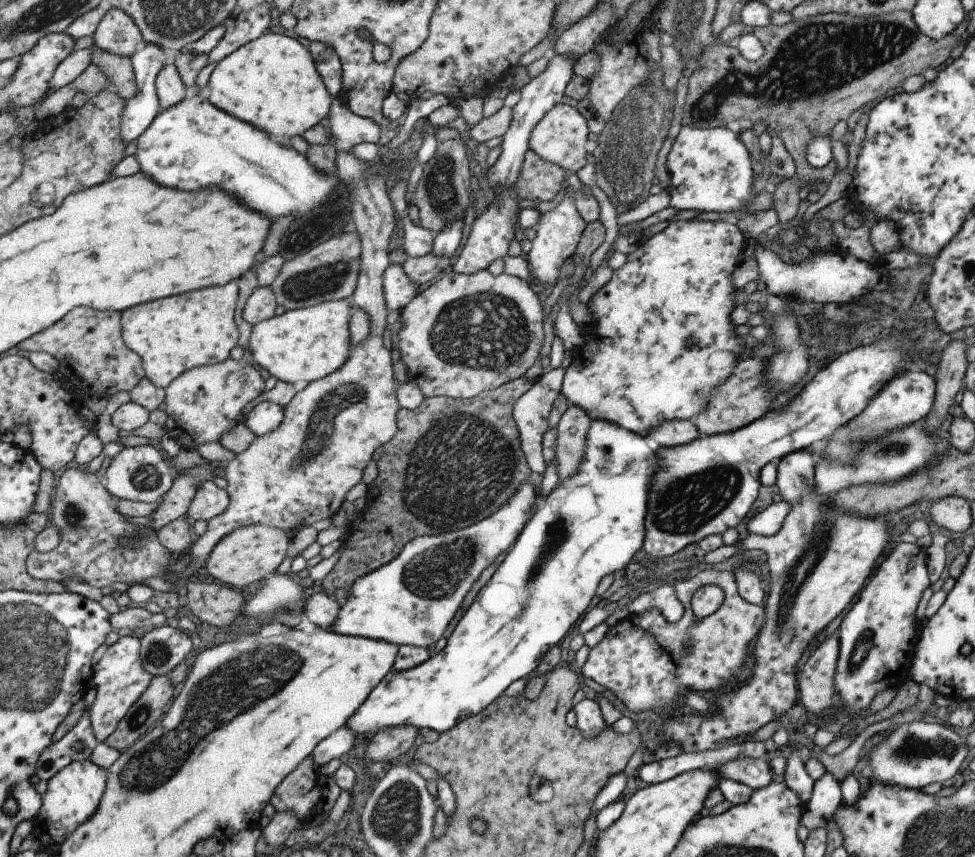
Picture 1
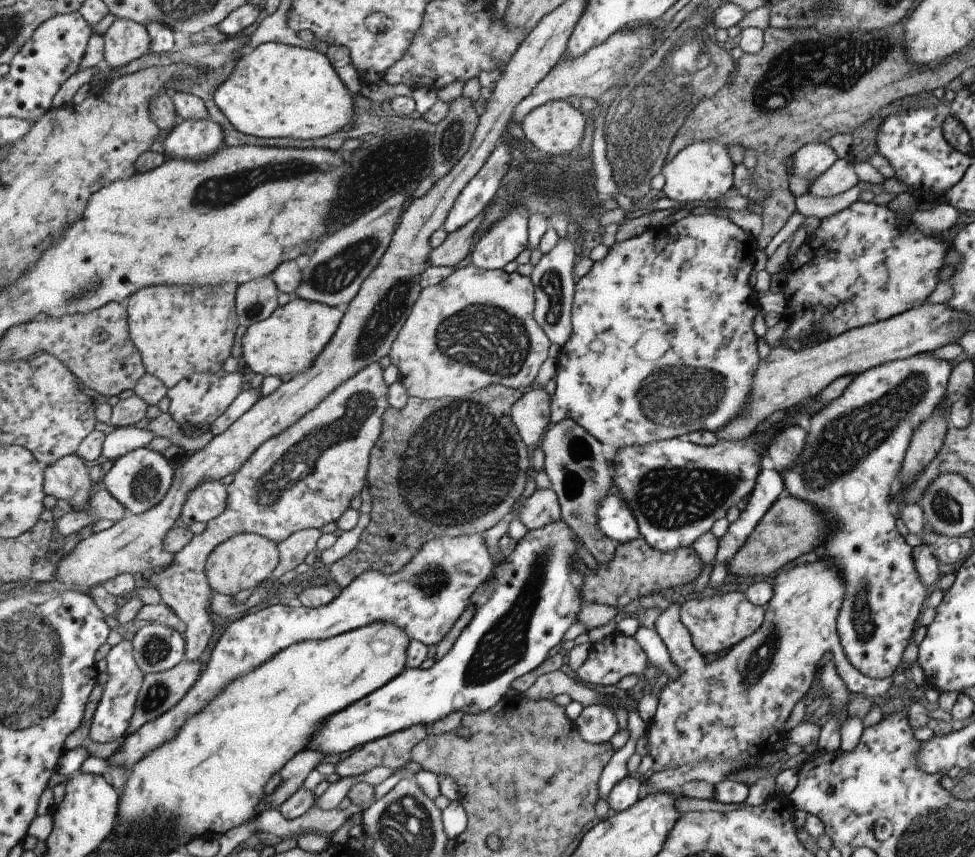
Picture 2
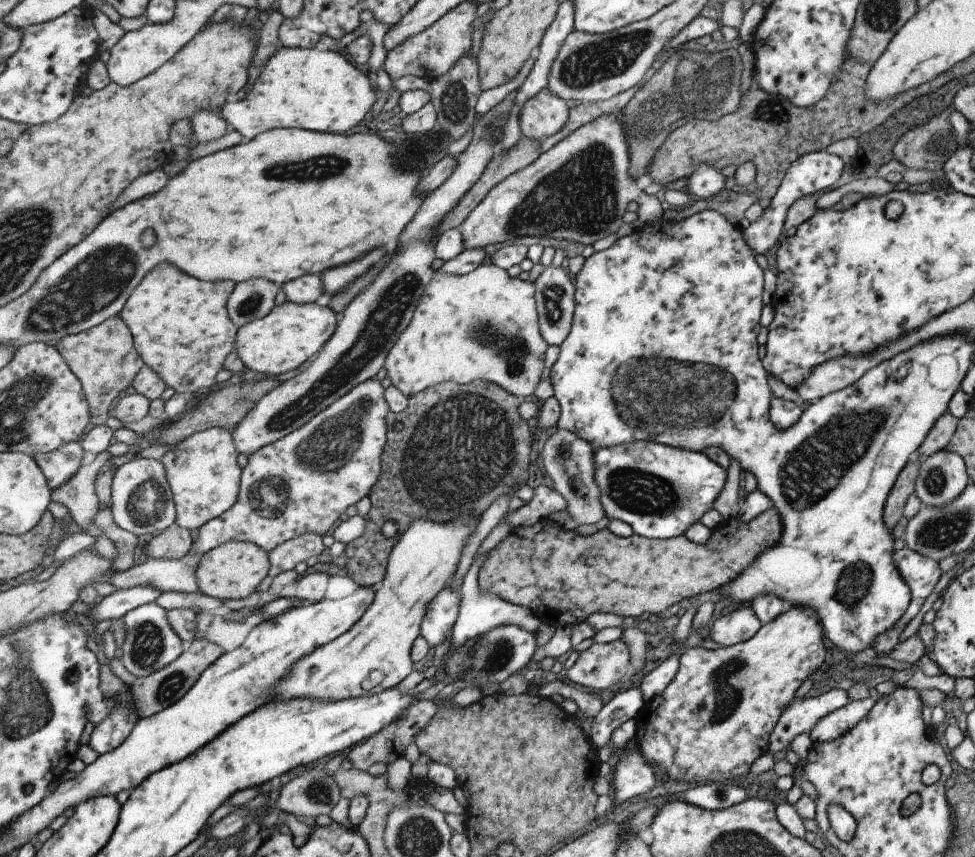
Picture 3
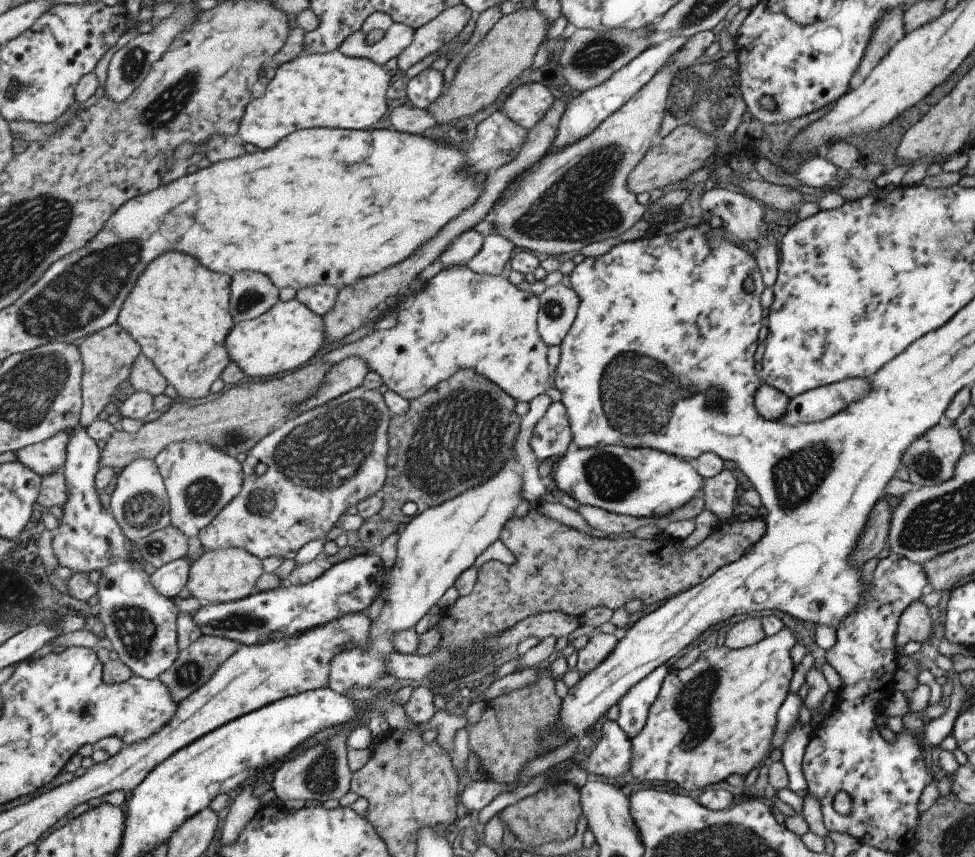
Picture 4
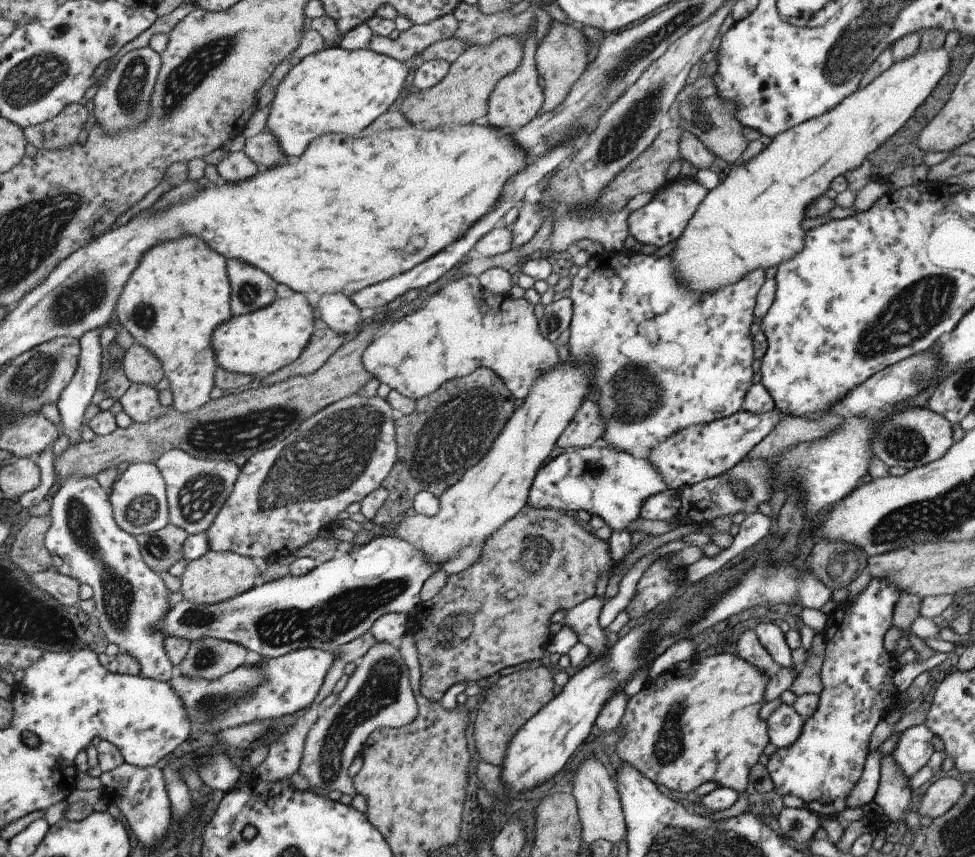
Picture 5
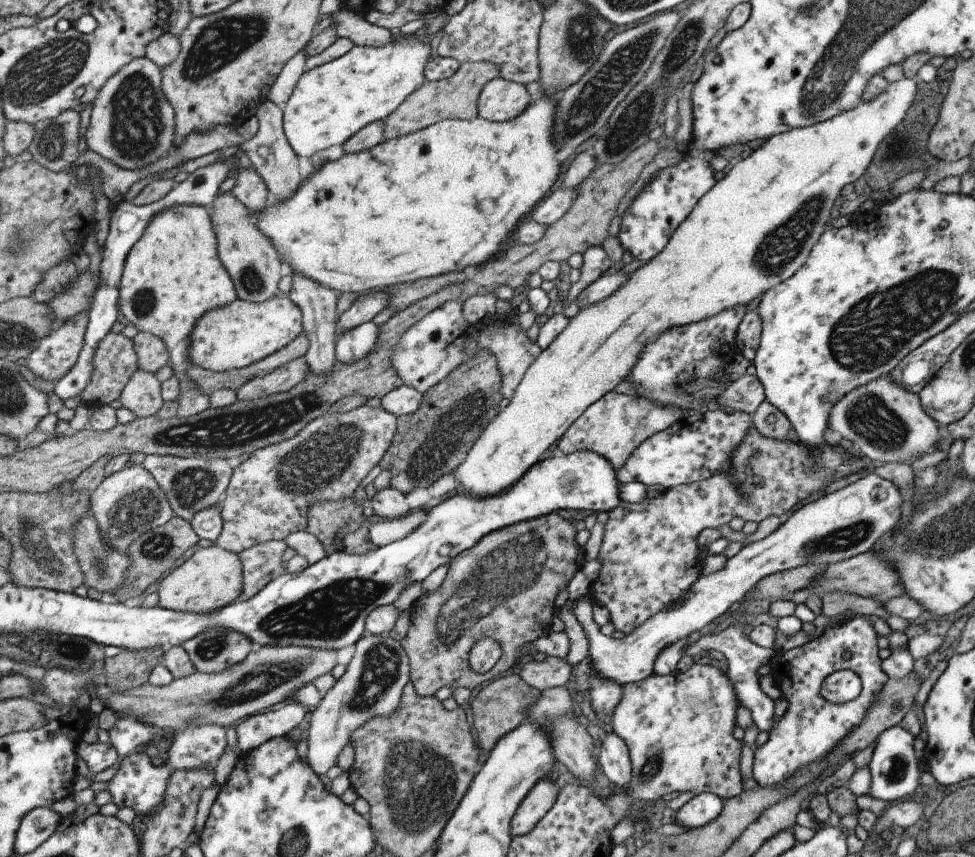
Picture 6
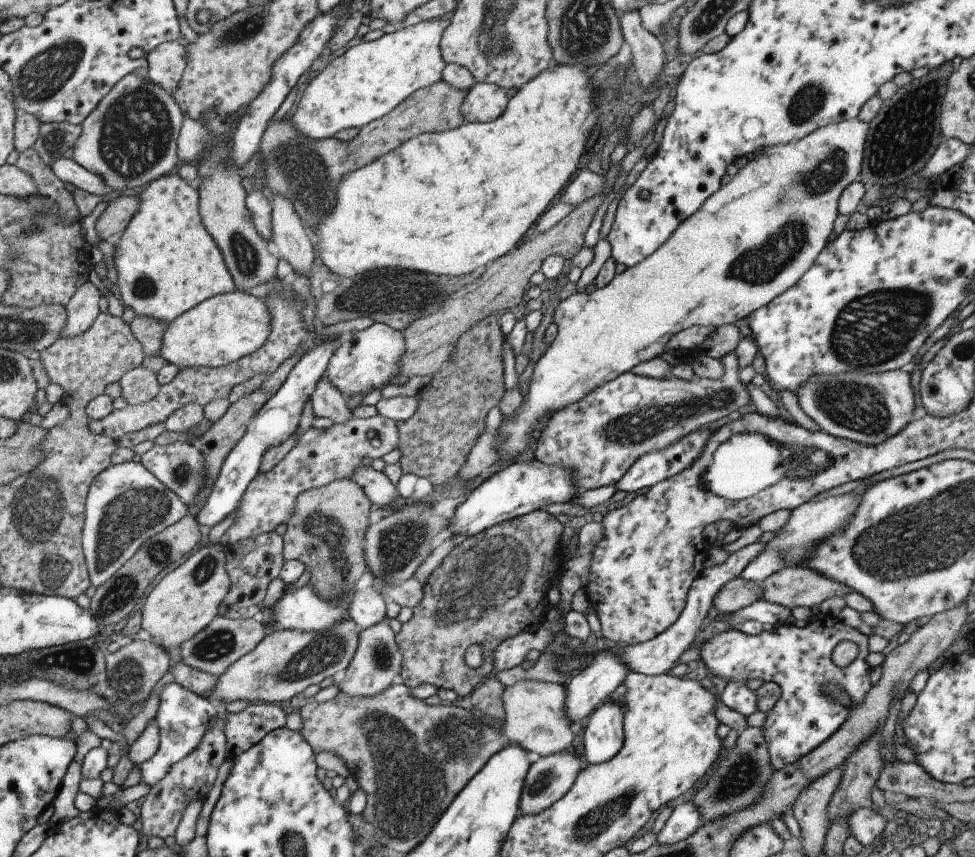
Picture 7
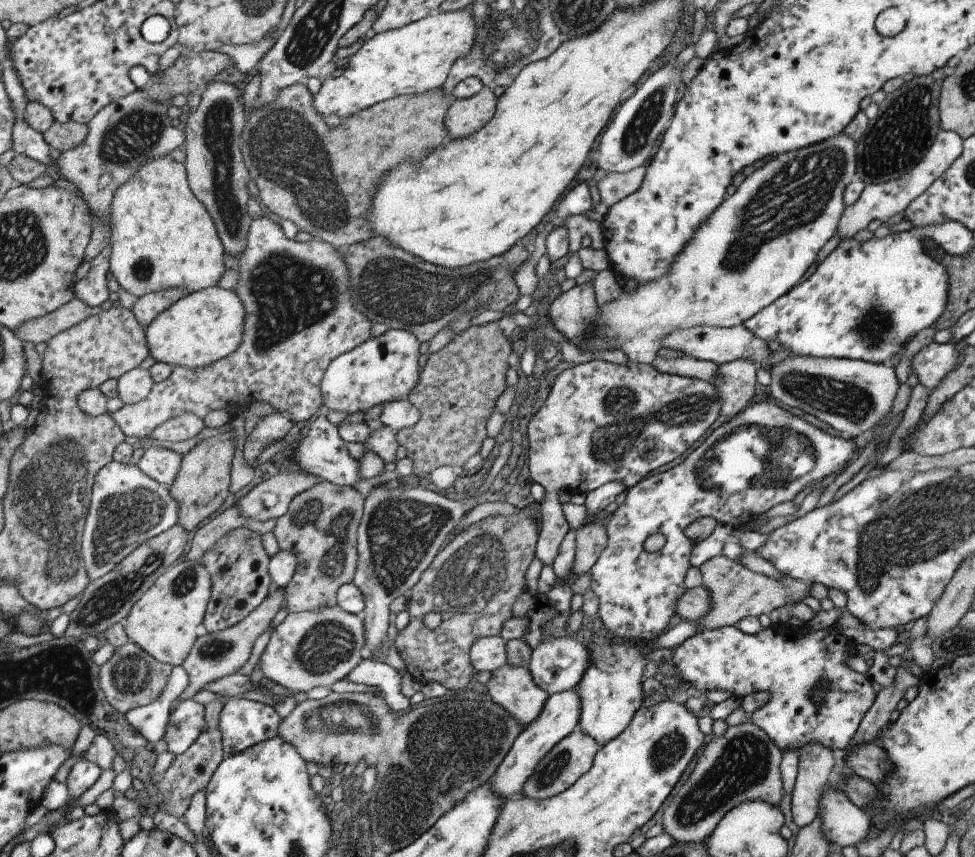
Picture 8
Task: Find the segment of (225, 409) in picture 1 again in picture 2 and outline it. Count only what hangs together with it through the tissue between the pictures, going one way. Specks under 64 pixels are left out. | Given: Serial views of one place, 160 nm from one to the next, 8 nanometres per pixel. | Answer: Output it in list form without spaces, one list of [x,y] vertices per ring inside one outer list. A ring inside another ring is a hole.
[[[219,370],[215,374],[193,373],[181,379],[175,386],[167,389],[167,398],[169,398],[168,412],[171,418],[174,418],[183,425],[184,428],[194,427],[194,422],[206,420],[213,421],[219,416],[231,401],[239,394],[243,377],[241,373],[233,371],[232,373]]]

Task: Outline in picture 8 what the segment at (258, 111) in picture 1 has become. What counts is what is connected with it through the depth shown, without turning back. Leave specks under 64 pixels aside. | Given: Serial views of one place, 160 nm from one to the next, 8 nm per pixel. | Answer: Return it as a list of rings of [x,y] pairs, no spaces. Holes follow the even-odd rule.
[[[466,8],[455,12],[437,10],[402,28],[375,34],[363,42],[347,61],[339,63],[339,66],[342,65],[341,75],[333,78],[330,75],[325,77],[319,90],[312,96],[311,106],[313,106],[315,114],[319,114],[322,119],[329,114],[335,114],[342,121],[383,101],[401,96],[424,94],[439,89],[445,82],[455,58],[467,56],[471,52],[475,41],[475,32],[473,16]]]

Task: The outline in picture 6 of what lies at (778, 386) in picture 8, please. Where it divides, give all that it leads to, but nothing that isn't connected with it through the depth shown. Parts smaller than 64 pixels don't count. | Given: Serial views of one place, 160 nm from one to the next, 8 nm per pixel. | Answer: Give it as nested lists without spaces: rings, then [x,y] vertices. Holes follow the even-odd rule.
[[[880,376],[878,379],[867,381],[863,386],[846,392],[830,406],[828,427],[853,444],[859,454],[871,462],[872,468],[881,466],[885,462],[910,463],[915,458],[936,449],[939,440],[939,425],[923,412],[917,394],[905,390],[905,387],[894,383],[889,377]]]

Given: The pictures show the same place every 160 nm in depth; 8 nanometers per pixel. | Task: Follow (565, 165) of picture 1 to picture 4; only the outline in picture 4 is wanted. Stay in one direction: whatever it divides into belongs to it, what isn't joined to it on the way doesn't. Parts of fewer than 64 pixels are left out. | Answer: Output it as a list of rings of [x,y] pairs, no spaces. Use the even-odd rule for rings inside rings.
[[[541,83],[517,86],[503,101],[500,109],[517,126],[529,130],[550,109],[553,95]]]

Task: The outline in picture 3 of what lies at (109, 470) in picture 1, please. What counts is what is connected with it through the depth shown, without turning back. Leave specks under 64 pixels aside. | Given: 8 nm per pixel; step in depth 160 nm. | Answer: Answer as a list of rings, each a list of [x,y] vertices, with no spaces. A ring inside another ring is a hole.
[[[138,459],[114,469],[110,482],[110,511],[119,528],[144,540],[173,524],[174,504],[159,460]]]

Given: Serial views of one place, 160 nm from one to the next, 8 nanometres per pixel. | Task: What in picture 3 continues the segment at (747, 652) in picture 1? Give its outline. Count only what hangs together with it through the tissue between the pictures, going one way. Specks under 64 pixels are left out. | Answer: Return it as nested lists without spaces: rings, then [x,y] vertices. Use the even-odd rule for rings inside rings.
[[[740,606],[725,616],[717,617],[711,624],[709,636],[719,646],[730,647],[751,638],[760,629],[761,622],[749,606]],[[619,639],[605,644],[593,643],[578,654],[574,664],[567,669],[566,676],[567,681],[572,685],[593,692],[609,688],[619,682],[625,682],[631,676],[629,652]]]

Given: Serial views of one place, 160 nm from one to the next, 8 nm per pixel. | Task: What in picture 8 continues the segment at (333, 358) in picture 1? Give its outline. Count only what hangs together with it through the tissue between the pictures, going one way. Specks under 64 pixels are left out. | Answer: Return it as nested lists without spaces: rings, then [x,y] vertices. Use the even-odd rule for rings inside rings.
[[[218,286],[192,292],[171,304],[167,310],[155,316],[144,330],[149,356],[155,363],[197,369],[219,362],[235,352],[243,336],[243,302],[231,290]]]

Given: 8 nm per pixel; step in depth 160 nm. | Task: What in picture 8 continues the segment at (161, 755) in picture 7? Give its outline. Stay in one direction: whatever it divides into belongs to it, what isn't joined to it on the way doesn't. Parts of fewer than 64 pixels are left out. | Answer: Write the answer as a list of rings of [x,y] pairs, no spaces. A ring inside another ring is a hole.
[[[229,697],[219,712],[219,734],[224,757],[277,737],[279,716],[269,705]],[[183,700],[171,707],[164,741],[169,754],[182,754],[192,743],[197,734],[205,728],[205,706],[194,700]]]

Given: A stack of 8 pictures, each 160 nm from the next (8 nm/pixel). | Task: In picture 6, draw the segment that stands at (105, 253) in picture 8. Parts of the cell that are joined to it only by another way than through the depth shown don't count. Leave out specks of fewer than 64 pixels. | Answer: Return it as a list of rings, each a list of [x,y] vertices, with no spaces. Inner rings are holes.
[[[83,311],[62,325],[55,325],[24,358],[26,366],[35,376],[52,383],[60,379],[78,359],[87,323],[88,312]]]

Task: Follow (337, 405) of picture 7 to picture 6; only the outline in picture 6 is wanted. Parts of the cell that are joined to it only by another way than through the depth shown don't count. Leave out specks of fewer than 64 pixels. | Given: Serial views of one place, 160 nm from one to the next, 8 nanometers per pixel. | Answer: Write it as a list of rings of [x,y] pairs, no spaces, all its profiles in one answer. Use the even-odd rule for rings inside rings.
[[[293,271],[287,272],[291,277],[291,287],[288,298],[299,309],[301,315],[302,330],[305,331],[309,341],[308,348],[302,356],[305,359],[308,372],[311,375],[325,375],[330,373],[334,365],[334,324],[339,314],[336,312],[335,293],[316,280],[305,276],[303,273]]]

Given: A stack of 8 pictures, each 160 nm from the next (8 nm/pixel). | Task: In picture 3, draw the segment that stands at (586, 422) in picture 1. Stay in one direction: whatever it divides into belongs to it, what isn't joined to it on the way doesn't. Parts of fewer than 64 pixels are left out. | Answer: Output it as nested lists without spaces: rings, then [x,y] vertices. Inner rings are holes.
[[[557,429],[545,440],[541,450],[540,465],[547,474],[557,491],[567,501],[566,511],[579,524],[593,524],[604,516],[600,505],[599,489],[596,485],[595,465],[592,452],[595,449],[575,433]]]

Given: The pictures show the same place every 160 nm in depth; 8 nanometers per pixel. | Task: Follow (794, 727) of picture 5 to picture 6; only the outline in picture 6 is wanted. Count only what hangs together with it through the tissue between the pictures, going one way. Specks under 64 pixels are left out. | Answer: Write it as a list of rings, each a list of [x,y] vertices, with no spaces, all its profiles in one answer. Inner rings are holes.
[[[734,623],[732,627],[727,627],[716,635],[699,638],[693,646],[686,645],[684,654],[694,656],[700,650],[705,649],[721,652],[727,661],[726,677],[734,687],[734,693],[736,694],[736,700],[739,706],[747,708],[750,718],[758,730],[765,731],[768,734],[770,728],[777,722],[777,718],[773,719],[773,700],[759,689],[757,676],[760,667],[770,664],[771,658],[776,652],[772,648],[763,648],[749,642],[747,637],[745,637],[746,632],[743,624]]]

